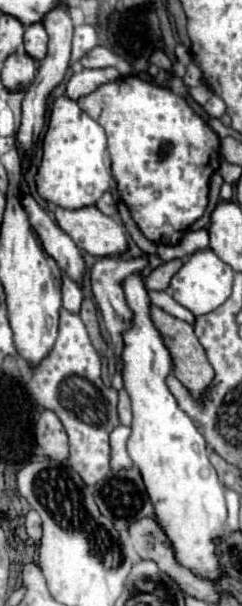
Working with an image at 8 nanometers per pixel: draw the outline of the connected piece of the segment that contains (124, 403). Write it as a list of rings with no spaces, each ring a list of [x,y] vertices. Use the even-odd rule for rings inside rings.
[[[120,389],[118,395],[120,395],[118,415],[120,415],[120,421],[122,421],[124,425],[128,425],[128,423],[130,423],[130,417],[132,417],[132,413],[130,413],[130,399],[128,399],[128,393],[126,393],[124,389]]]

